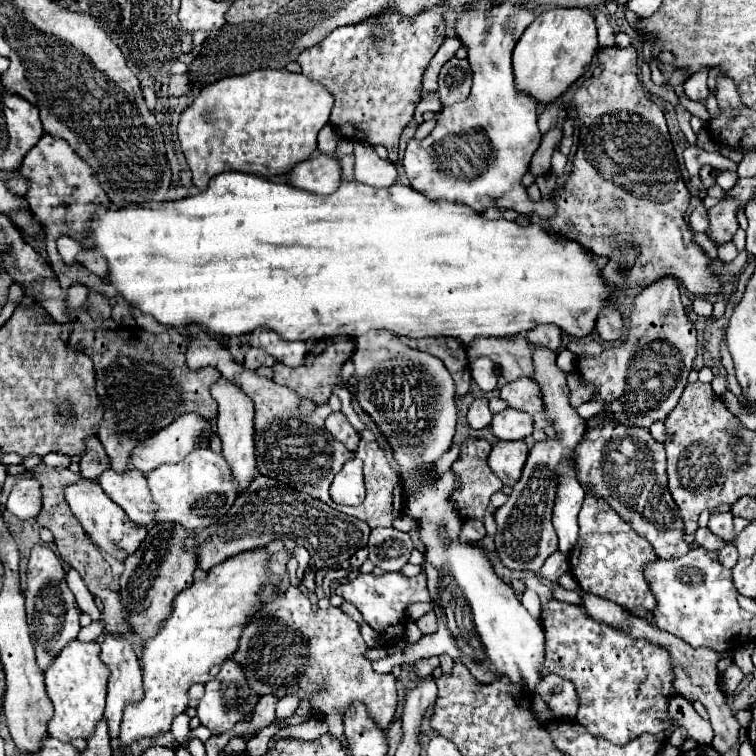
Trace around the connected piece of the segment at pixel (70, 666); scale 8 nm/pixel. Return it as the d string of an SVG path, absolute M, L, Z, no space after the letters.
M79 639L69 641L59 655L53 657L51 665L45 671L45 685L49 699L53 701L55 713L49 719L49 735L59 741L71 741L75 737L91 737L95 721L103 717L105 695L107 695L107 677L109 669L99 661L99 643L89 641L81 643Z

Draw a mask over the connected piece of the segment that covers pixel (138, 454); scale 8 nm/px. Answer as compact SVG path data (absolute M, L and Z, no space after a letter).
M185 413L179 419L175 419L171 425L157 431L153 437L143 441L133 453L131 453L131 465L143 473L149 473L151 469L165 465L165 463L179 463L183 457L187 457L193 449L203 449L203 445L211 443L211 437L215 435L215 427L209 419L199 417L197 413Z

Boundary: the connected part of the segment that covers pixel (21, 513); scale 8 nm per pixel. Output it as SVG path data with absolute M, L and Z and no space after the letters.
M21 479L13 491L9 493L9 499L5 503L5 509L15 515L17 519L31 519L39 513L41 505L41 489L39 481L35 479Z

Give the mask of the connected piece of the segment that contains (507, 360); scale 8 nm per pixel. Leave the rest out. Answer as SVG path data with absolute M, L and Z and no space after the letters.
M515 335L515 337L477 337L469 345L467 353L469 353L469 359L485 355L491 361L495 361L501 375L505 377L505 381L515 381L519 377L531 377L531 351L529 351L529 343L525 341L523 335Z

